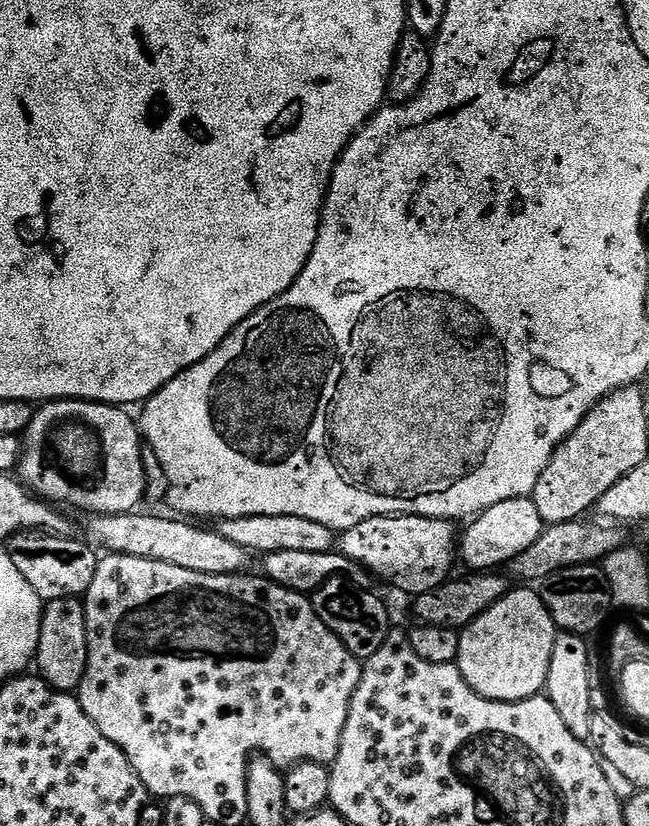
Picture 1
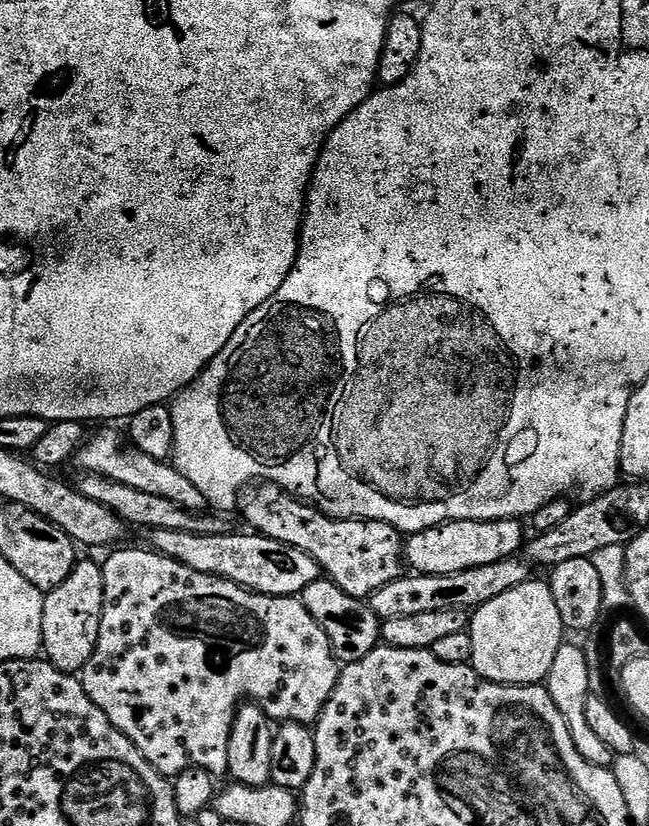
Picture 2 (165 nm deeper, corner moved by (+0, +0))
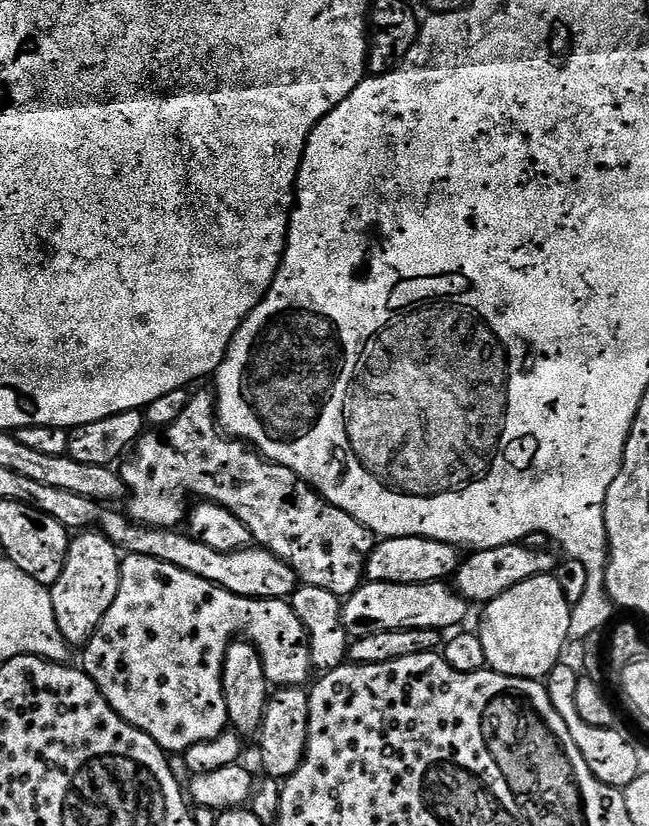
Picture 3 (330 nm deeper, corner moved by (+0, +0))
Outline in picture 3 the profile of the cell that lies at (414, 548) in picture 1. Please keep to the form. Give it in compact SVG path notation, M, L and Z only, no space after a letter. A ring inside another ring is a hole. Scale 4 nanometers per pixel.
M193 391L189 395L186 410L178 414L173 424L159 431L145 431L127 459L119 465L118 471L126 489L126 515L138 524L146 524L149 528L176 528L183 525L190 504L188 496L196 496L192 498L217 504L233 512L250 530L253 541L259 547L282 558L296 571L300 584L322 586L322 590L330 590L330 594L347 598L365 583L364 571L370 554L376 549L377 537L372 535L369 528L362 526L362 522L346 514L346 510L328 503L315 488L305 484L286 466L264 459L259 452L249 450L241 441L225 435L216 419L216 398L211 391Z

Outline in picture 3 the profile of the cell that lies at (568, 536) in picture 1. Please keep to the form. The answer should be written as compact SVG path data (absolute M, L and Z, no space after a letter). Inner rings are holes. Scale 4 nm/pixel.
M435 580L429 584L387 584L365 582L353 596L343 601L344 629L352 640L366 634L382 634L382 630L456 630L468 616L470 605L460 597L451 583Z

